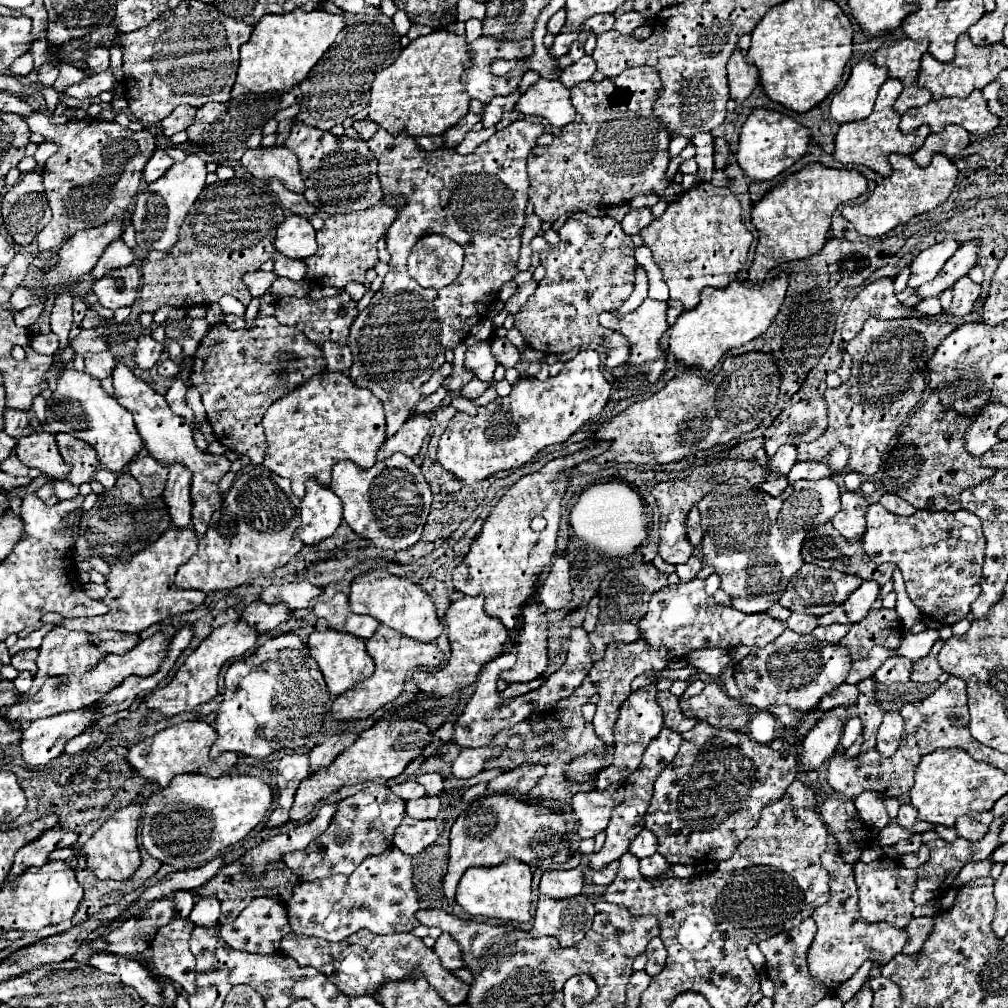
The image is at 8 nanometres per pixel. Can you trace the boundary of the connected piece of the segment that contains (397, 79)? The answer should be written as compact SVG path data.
M436 30L428 36L412 40L400 52L394 64L376 74L370 90L372 98L368 104L368 118L392 134L444 134L468 114L470 96L460 82L460 74L468 68L468 64L468 44L464 36L456 36L446 30Z

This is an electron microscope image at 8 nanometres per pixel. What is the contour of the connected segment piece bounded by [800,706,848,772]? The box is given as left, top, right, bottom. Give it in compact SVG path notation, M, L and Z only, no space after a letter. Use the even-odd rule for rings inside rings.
M838 706L828 710L824 714L822 722L818 722L804 738L804 754L800 754L800 770L810 772L820 768L836 750L842 730L844 730L844 720L848 718L848 708Z

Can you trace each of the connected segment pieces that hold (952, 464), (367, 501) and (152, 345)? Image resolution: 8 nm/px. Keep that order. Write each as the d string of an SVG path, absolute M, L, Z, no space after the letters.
M930 392L924 398L922 406L916 408L912 412L912 416L906 420L898 444L888 452L888 458L882 466L886 492L892 492L892 494L904 498L918 510L948 510L948 512L960 510L960 494L970 486L978 486L980 482L990 478L990 474L994 474L992 468L984 468L980 464L980 458L976 458L964 450L964 432L966 432L968 424L972 424L974 420L976 418L960 418L954 410L944 410L940 406L938 394Z
M394 454L386 462L376 462L370 470L362 470L350 460L342 460L332 470L330 490L342 500L344 522L360 538L370 540L376 548L394 552L412 548L420 540L432 506L428 482L412 458L404 454Z
M138 336L138 346L134 350L134 362L140 370L152 370L164 352L164 346L152 336Z

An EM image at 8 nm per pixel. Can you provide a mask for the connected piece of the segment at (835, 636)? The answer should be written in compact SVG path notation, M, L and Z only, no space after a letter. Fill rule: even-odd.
M830 624L830 626L818 626L812 630L812 636L818 638L818 642L840 642L848 634L848 626L844 624Z

